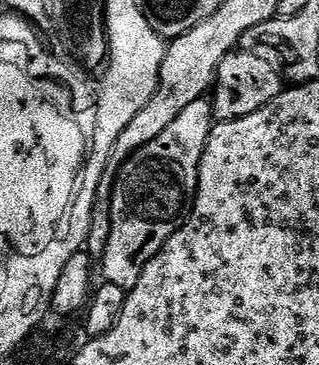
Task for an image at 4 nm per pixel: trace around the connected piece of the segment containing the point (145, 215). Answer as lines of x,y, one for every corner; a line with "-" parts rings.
206,97
188,103
176,120
161,135
156,135
152,143
140,147
118,169
118,181
112,195
112,235
108,235
108,247
100,258
100,273
105,283
116,283
116,287
131,290
140,283
144,267
172,239
172,235
186,222
194,209
194,200
198,194
198,172
208,143
208,135
215,127
214,106

